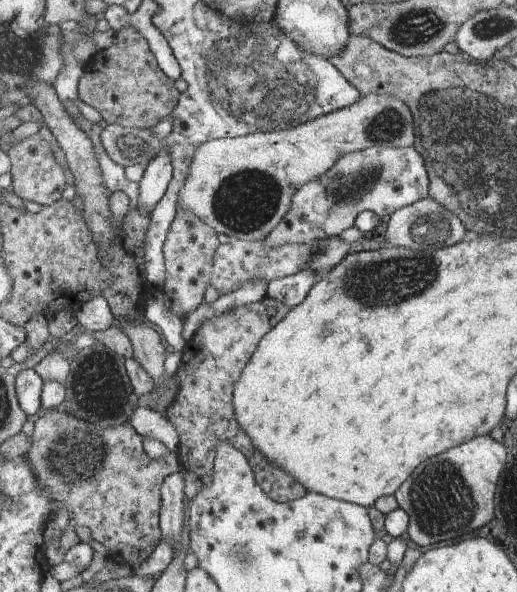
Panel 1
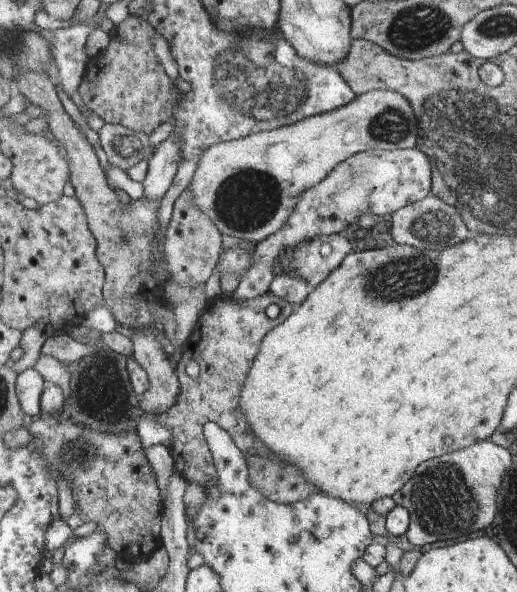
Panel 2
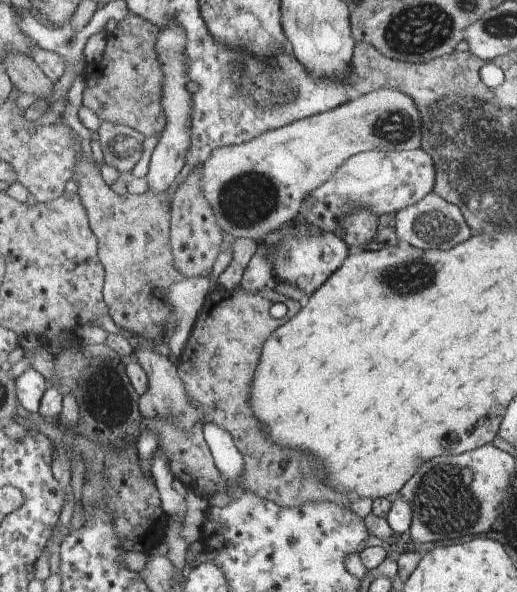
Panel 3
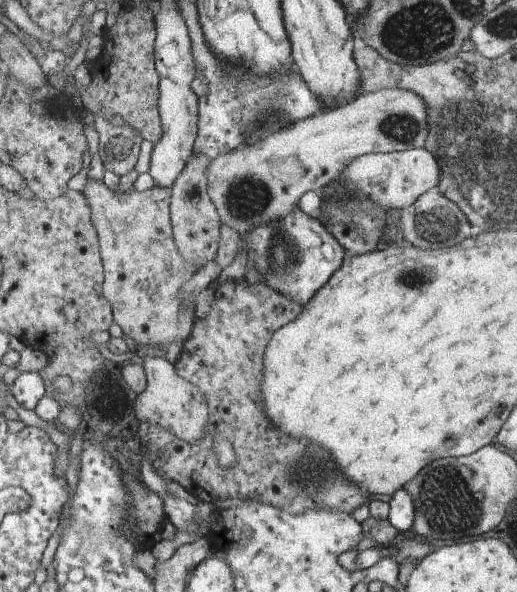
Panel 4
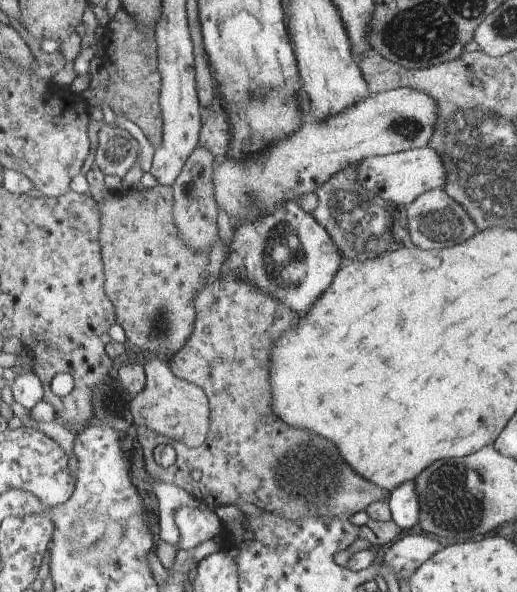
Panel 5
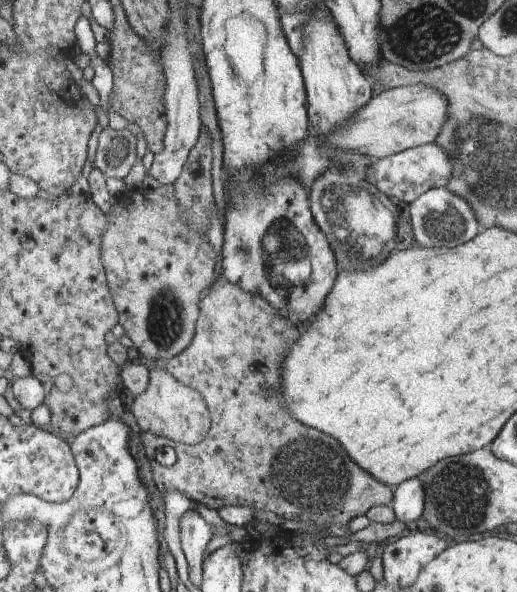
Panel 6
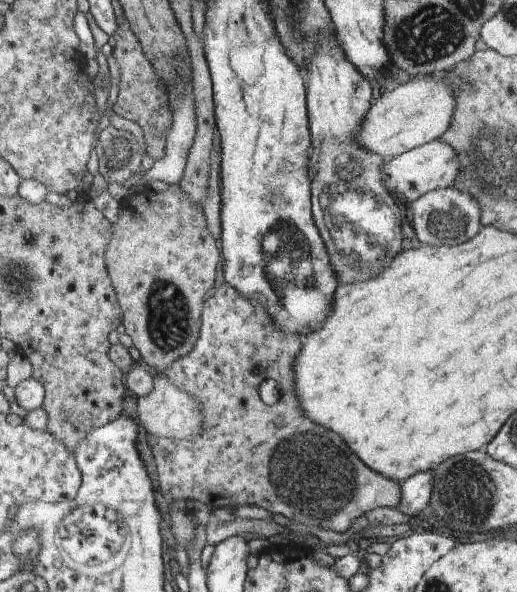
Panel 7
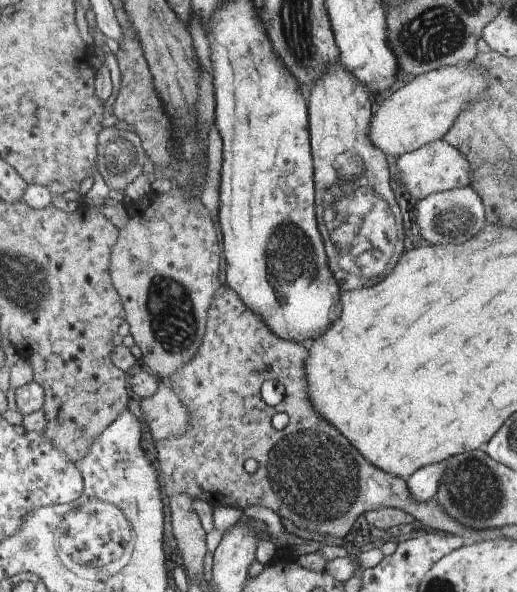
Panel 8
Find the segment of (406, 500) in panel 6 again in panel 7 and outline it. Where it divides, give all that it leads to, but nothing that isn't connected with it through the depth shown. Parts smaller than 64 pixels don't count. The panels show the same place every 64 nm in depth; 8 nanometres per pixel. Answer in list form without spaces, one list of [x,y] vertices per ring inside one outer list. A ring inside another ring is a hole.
[[[425,470],[403,483],[403,504],[399,506],[401,512],[419,517],[419,514],[428,508],[435,492],[433,476],[435,476],[433,470]]]

